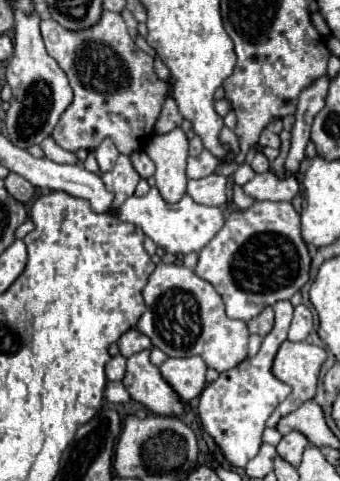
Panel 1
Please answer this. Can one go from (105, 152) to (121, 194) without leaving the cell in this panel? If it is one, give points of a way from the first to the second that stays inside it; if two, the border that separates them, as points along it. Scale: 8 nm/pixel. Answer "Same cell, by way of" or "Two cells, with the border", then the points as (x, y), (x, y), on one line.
Two cells, with the border (101, 174), (105, 172), (110, 172), (115, 167), (117, 158), (120, 156), (120, 154)

